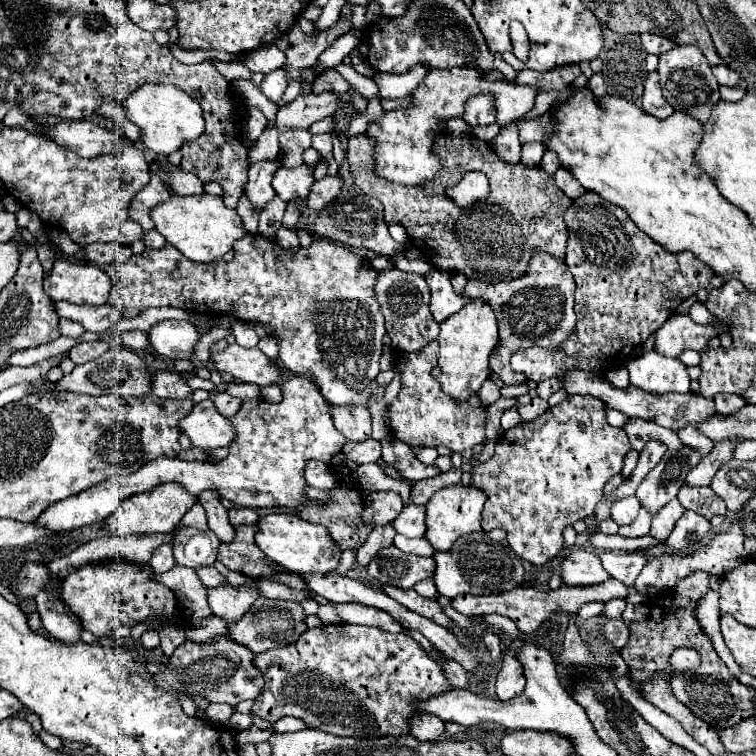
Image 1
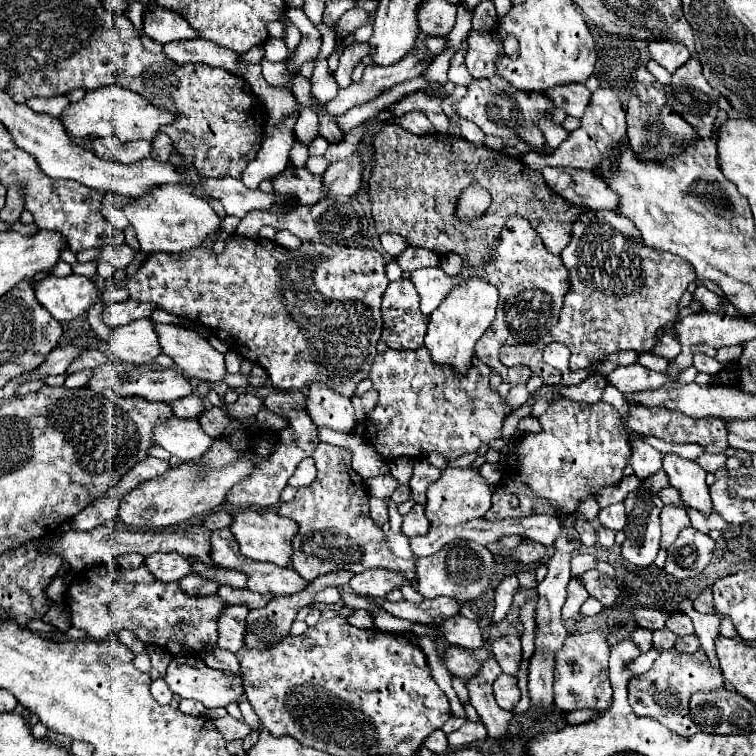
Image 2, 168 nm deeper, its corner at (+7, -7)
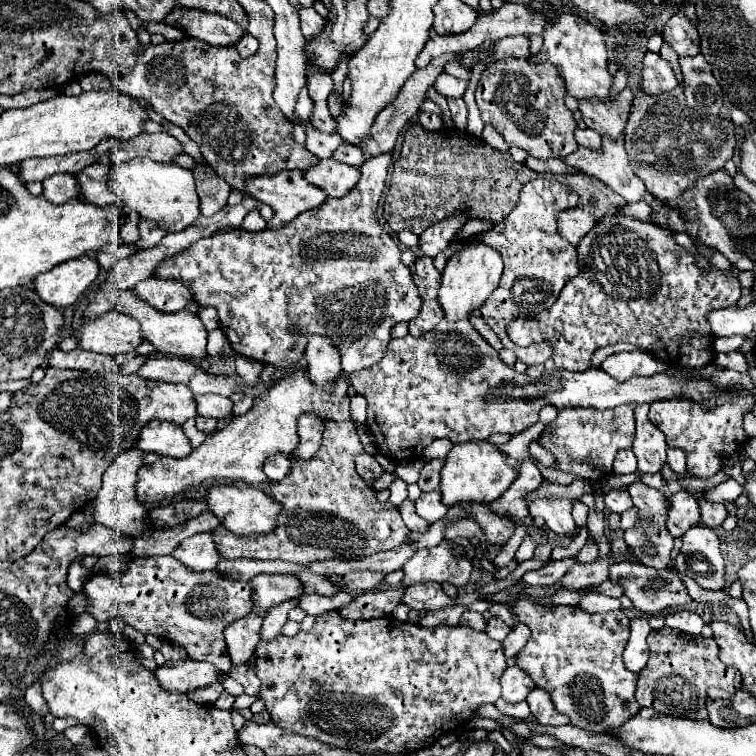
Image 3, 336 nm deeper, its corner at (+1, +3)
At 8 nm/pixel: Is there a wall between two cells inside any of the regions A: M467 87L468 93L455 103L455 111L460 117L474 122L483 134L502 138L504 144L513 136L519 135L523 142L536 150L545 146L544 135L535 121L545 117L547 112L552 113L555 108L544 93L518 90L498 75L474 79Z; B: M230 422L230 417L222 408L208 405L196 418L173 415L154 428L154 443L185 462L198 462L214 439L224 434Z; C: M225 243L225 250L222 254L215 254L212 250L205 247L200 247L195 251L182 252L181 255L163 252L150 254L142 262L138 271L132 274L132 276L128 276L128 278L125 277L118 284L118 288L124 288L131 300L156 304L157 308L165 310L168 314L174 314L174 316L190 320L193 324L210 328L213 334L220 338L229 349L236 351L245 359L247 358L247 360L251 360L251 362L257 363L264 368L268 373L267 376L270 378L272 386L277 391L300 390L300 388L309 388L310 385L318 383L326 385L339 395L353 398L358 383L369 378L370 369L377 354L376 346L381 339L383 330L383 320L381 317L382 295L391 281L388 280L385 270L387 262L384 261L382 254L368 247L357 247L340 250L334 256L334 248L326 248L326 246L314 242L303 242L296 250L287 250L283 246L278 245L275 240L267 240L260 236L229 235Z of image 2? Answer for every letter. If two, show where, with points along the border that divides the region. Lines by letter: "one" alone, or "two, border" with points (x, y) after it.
A: one
B: two, border (197, 417), (199, 423), (213, 439)
C: one

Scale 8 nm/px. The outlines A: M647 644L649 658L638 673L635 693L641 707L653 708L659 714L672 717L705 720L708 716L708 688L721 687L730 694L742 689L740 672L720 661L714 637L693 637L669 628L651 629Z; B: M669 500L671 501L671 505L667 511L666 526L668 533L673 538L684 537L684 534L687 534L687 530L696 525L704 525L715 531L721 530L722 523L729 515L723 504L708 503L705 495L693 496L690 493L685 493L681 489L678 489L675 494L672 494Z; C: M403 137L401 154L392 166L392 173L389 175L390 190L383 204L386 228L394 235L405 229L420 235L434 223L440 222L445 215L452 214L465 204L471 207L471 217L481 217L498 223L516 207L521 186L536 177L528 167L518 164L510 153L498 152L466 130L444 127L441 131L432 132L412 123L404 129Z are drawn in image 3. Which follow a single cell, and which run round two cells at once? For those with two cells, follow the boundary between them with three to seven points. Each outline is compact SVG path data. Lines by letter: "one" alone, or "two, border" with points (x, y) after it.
A: one
B: two, border (697, 496), (700, 510), (701, 524)
C: one

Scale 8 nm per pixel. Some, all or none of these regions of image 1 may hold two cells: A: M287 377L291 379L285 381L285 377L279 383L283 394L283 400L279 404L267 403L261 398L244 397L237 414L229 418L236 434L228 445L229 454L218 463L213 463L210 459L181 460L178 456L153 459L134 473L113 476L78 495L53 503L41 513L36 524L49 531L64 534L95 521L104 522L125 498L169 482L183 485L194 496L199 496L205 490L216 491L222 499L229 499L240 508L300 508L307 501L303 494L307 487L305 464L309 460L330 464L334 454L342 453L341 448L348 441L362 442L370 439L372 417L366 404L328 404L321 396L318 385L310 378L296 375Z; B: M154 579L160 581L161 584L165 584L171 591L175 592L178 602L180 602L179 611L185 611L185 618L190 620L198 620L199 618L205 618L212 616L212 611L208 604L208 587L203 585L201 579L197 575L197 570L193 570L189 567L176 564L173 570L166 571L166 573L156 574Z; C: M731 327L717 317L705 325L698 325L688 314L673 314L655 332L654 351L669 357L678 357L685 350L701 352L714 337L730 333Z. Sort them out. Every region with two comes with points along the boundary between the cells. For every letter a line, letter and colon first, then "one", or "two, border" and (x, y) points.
A: two, border (329, 404), (329, 416), (334, 426), (348, 440)
B: one
C: one

